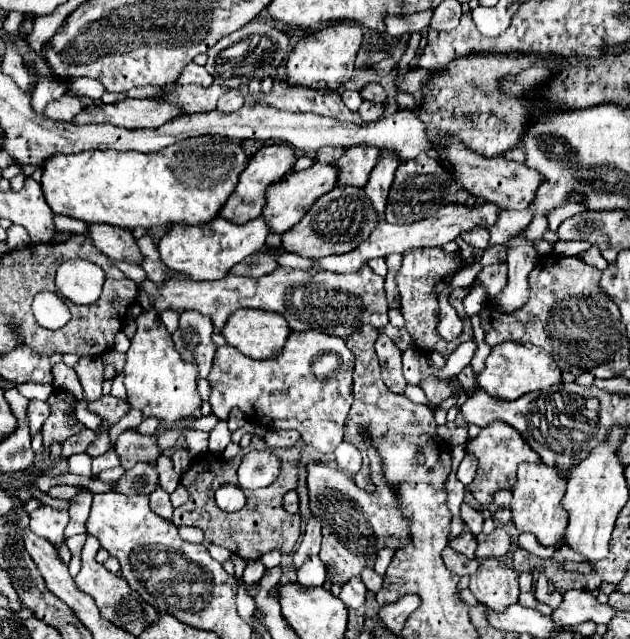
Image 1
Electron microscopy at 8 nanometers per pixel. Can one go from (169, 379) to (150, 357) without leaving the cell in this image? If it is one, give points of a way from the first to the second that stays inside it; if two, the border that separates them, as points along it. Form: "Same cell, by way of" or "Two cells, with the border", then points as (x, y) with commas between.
Same cell, by way of (157, 370)

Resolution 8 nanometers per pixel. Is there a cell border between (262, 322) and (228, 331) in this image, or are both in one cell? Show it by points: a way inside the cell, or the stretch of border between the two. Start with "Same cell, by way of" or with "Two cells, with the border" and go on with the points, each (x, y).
Same cell, by way of (245, 321)

